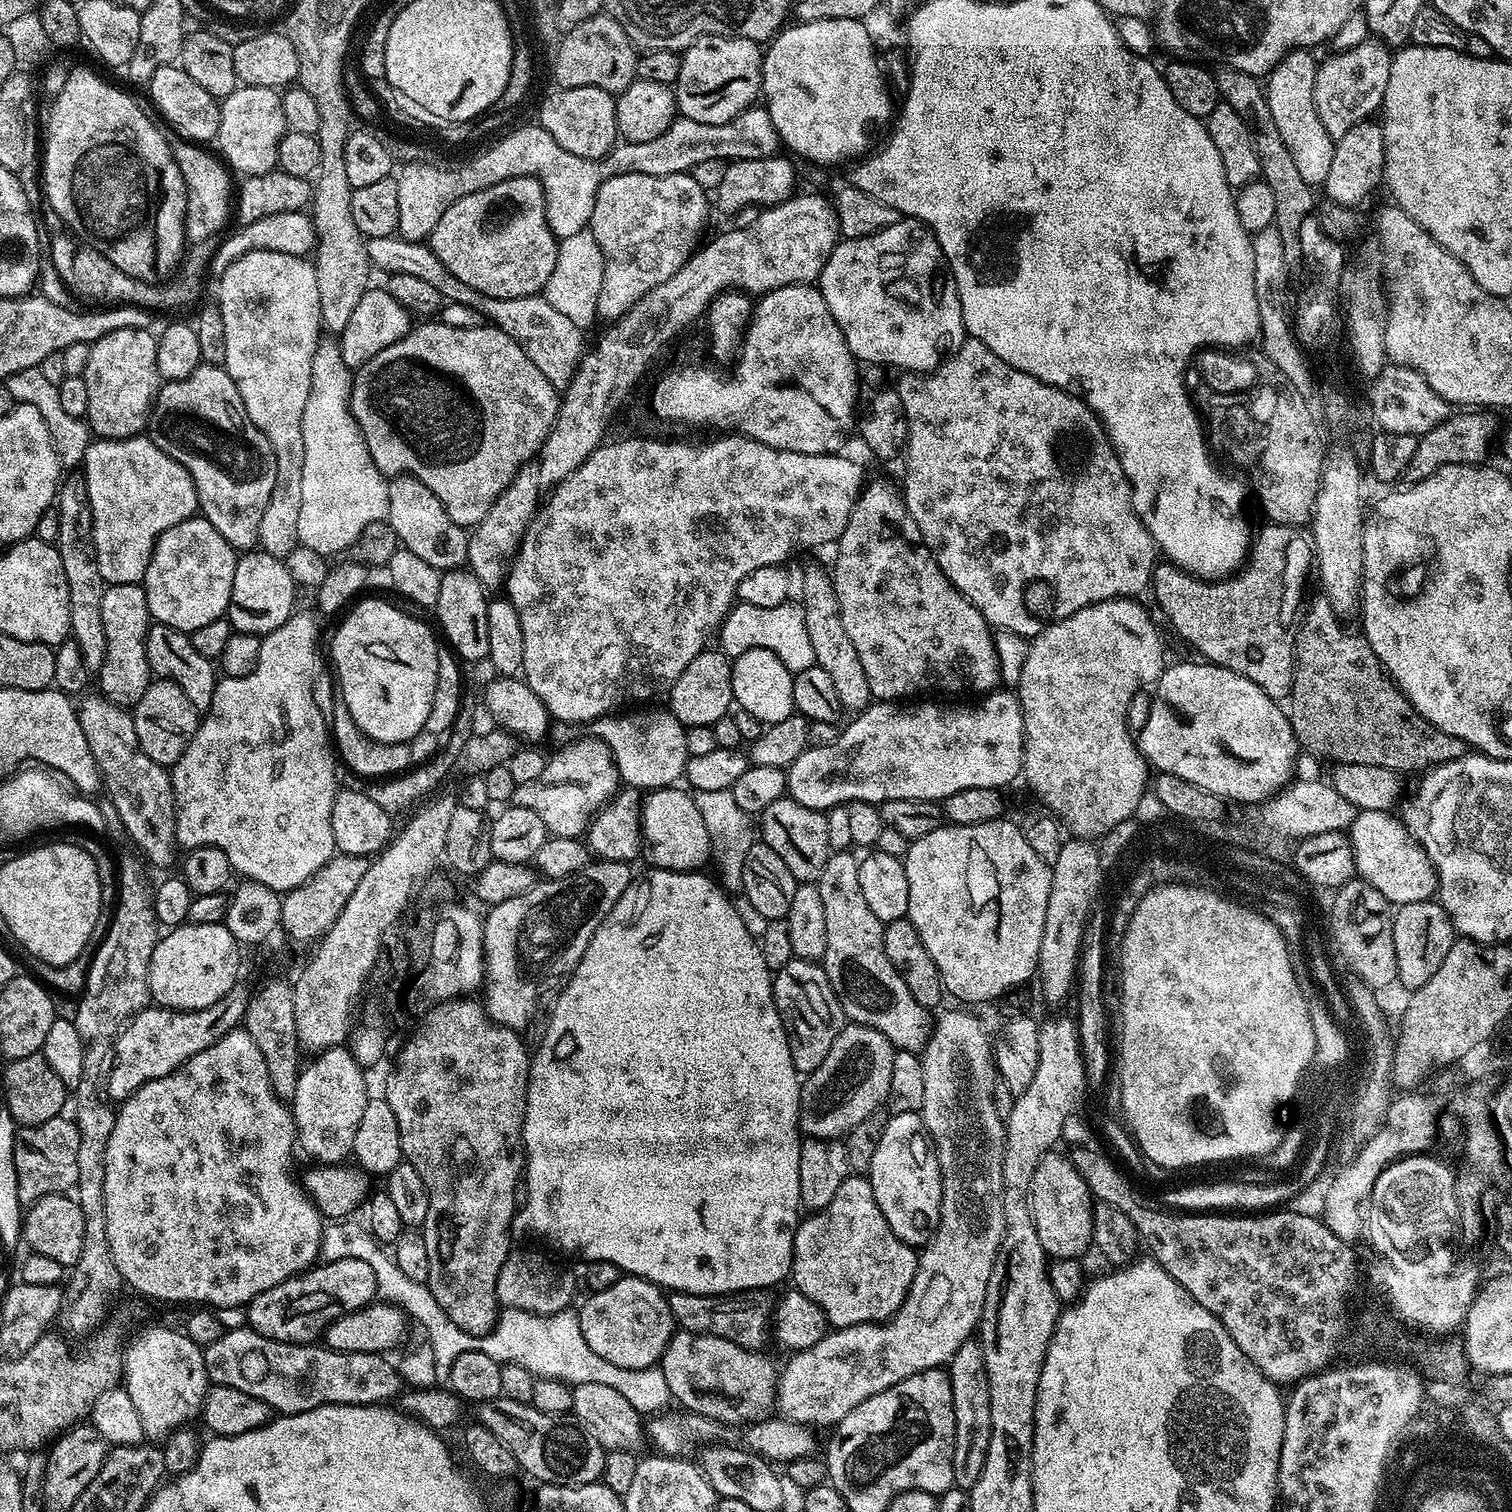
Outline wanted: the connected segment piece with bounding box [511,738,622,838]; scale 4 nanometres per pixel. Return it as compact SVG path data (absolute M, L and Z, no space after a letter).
M587 738L564 749L545 763L534 782L517 784L511 803L517 808L534 810L553 836L583 837L592 817L616 795L621 787L619 770L611 750L600 739Z

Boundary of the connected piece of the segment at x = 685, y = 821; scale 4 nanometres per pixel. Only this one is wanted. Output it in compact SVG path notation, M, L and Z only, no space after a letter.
M658 788L643 797L640 810L642 852L645 857L648 855L653 869L665 868L671 872L700 870L713 855L713 842L695 805L693 793L681 788Z

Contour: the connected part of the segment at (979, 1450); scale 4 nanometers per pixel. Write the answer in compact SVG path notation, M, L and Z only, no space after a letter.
M975 1339L967 1340L946 1365L950 1378L950 1394L954 1406L954 1478L955 1487L970 1490L986 1466L986 1450L990 1450L990 1386L984 1373L983 1350Z

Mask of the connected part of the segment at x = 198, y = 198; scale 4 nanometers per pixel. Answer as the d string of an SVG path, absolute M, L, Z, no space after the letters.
M171 130L164 132L166 142L172 151L174 162L178 162L178 170L182 174L182 182L186 186L186 214L184 215L184 235L189 241L200 244L211 236L219 237L228 224L228 216L234 212L234 179L227 164L215 151L207 152L207 147L191 144Z

